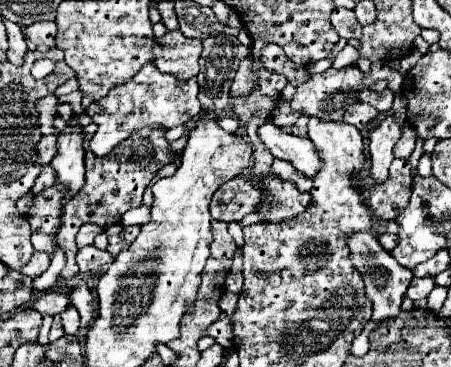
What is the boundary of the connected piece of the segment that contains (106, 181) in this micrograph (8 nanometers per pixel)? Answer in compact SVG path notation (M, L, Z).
M89 123L87 127L83 127L83 131L85 131L83 147L85 147L85 169L87 169L85 187L81 189L81 193L77 193L65 205L63 215L61 215L61 229L57 233L57 241L67 255L65 269L61 271L63 279L69 279L69 277L79 273L77 263L75 263L75 253L77 253L75 235L77 235L79 227L85 221L113 221L113 223L119 223L119 219L125 211L143 205L143 191L147 189L147 185L153 181L153 177L157 175L157 171L163 165L173 163L175 157L177 157L169 149L171 141L165 137L167 129L151 129L151 127L137 129L135 133L131 133L131 137L127 137L127 141L121 141L105 157L97 157L89 149L89 139L95 135L97 125Z

